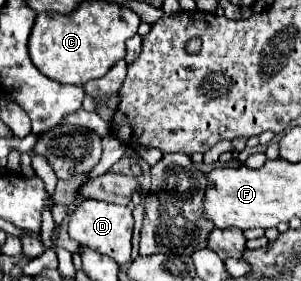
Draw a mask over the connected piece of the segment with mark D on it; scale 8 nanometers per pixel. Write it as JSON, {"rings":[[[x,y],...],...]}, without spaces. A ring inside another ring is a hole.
{"rings":[[[87,199],[69,217],[69,237],[71,239],[103,255],[113,257],[119,265],[127,263],[131,257],[131,233],[133,233],[133,215],[129,207]]]}

